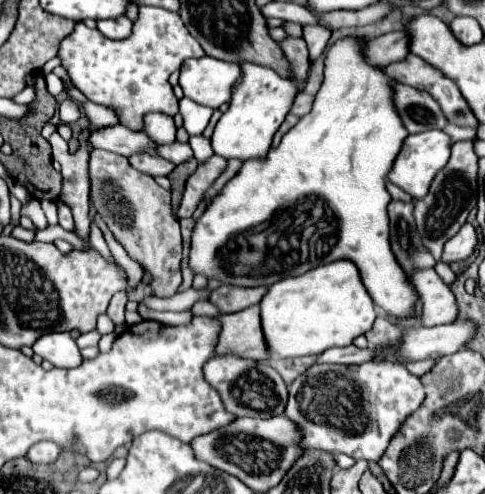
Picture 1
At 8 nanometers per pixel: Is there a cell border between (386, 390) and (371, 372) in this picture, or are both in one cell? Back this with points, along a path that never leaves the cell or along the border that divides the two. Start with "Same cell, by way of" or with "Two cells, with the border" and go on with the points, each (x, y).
Same cell, by way of (379, 380)

